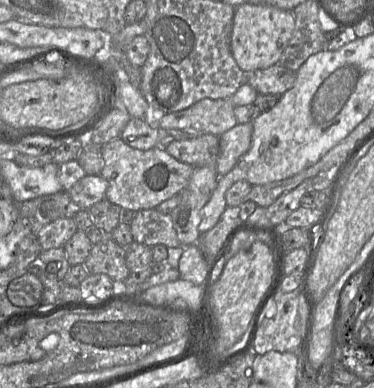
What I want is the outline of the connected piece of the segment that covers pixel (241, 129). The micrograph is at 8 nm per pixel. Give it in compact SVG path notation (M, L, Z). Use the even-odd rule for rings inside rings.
M251 122L237 124L219 136L219 153L216 163L218 178L227 174L249 150L252 140Z

